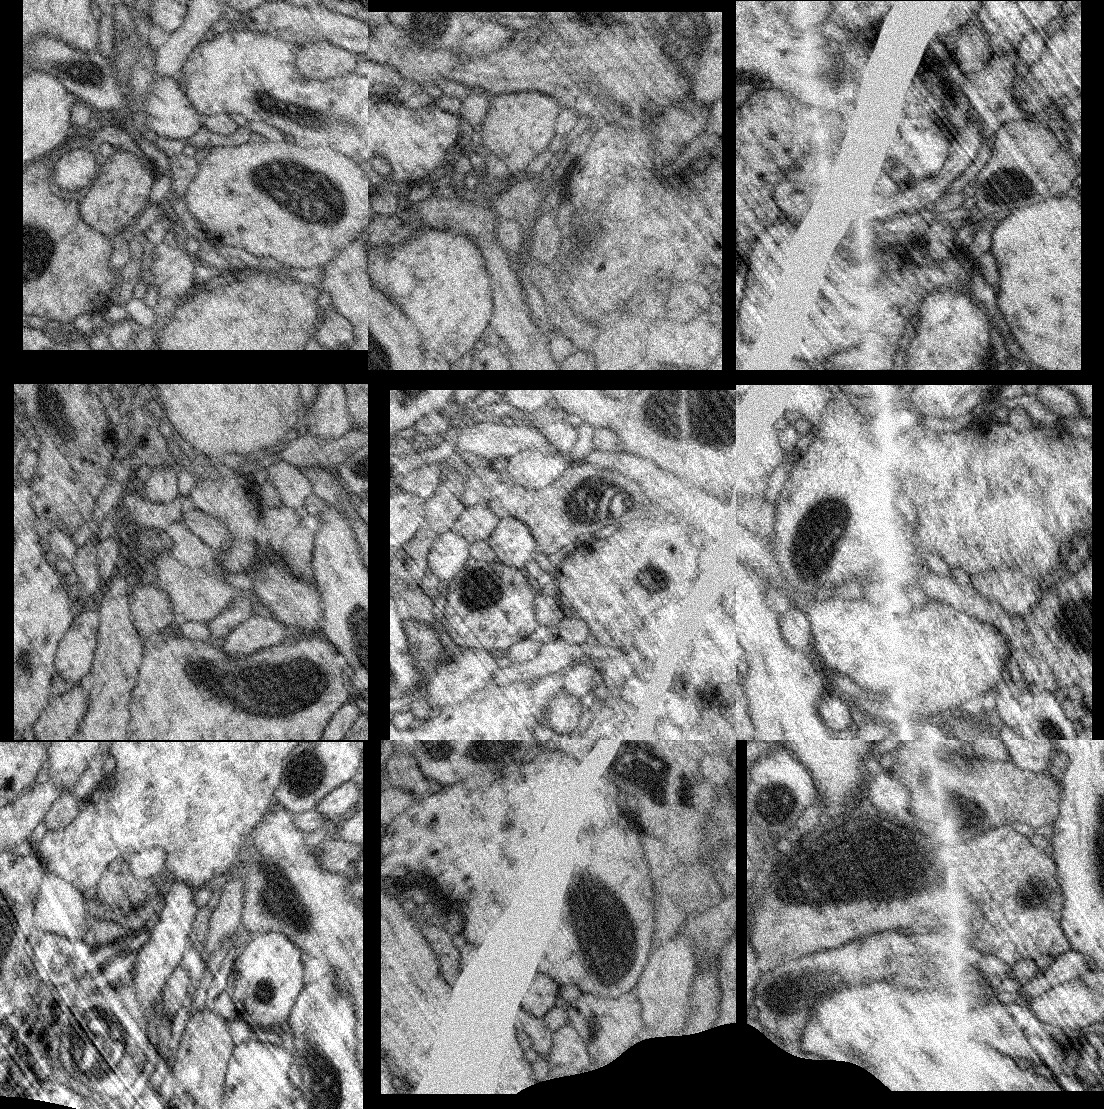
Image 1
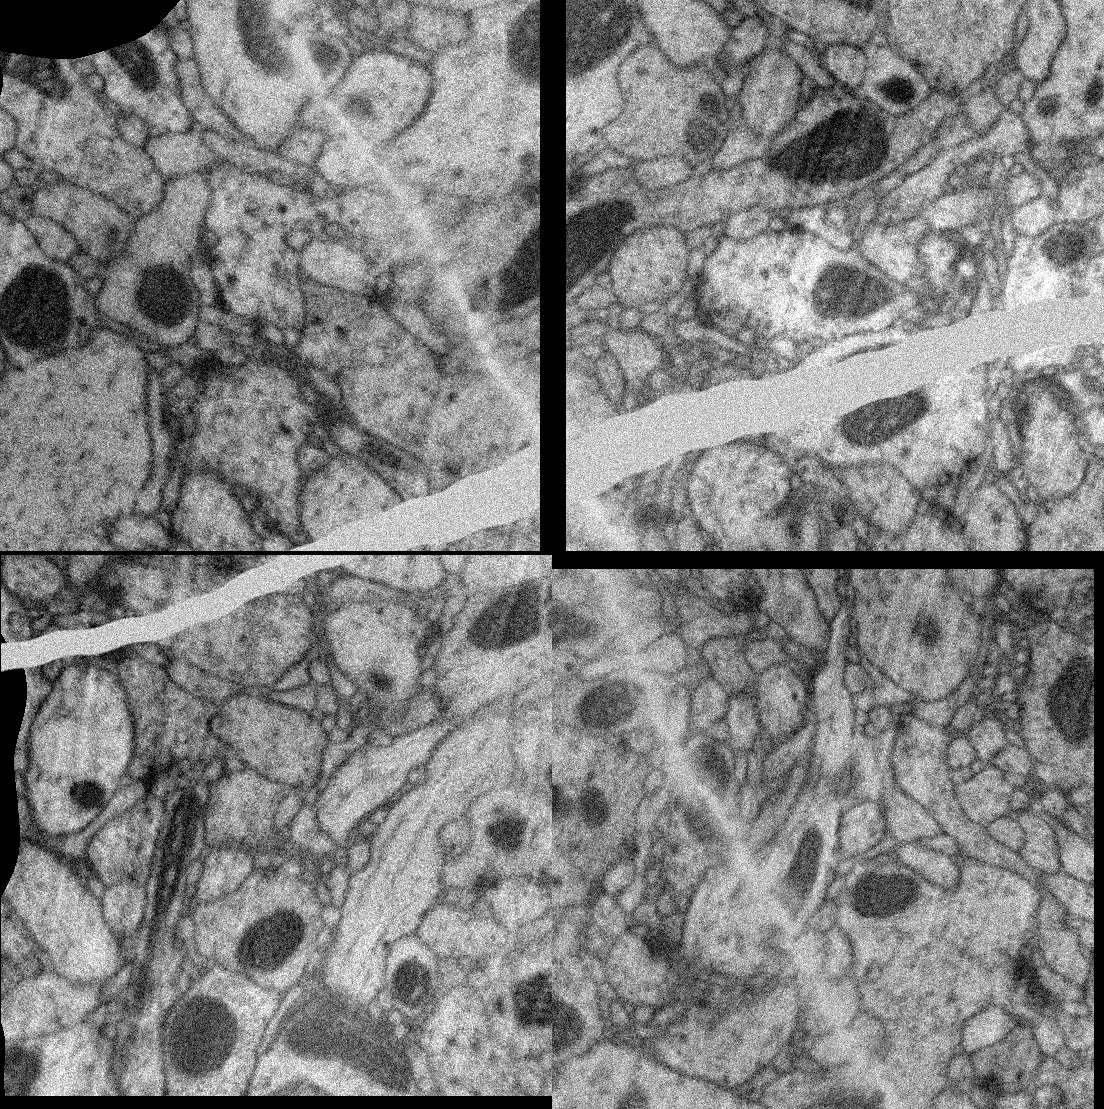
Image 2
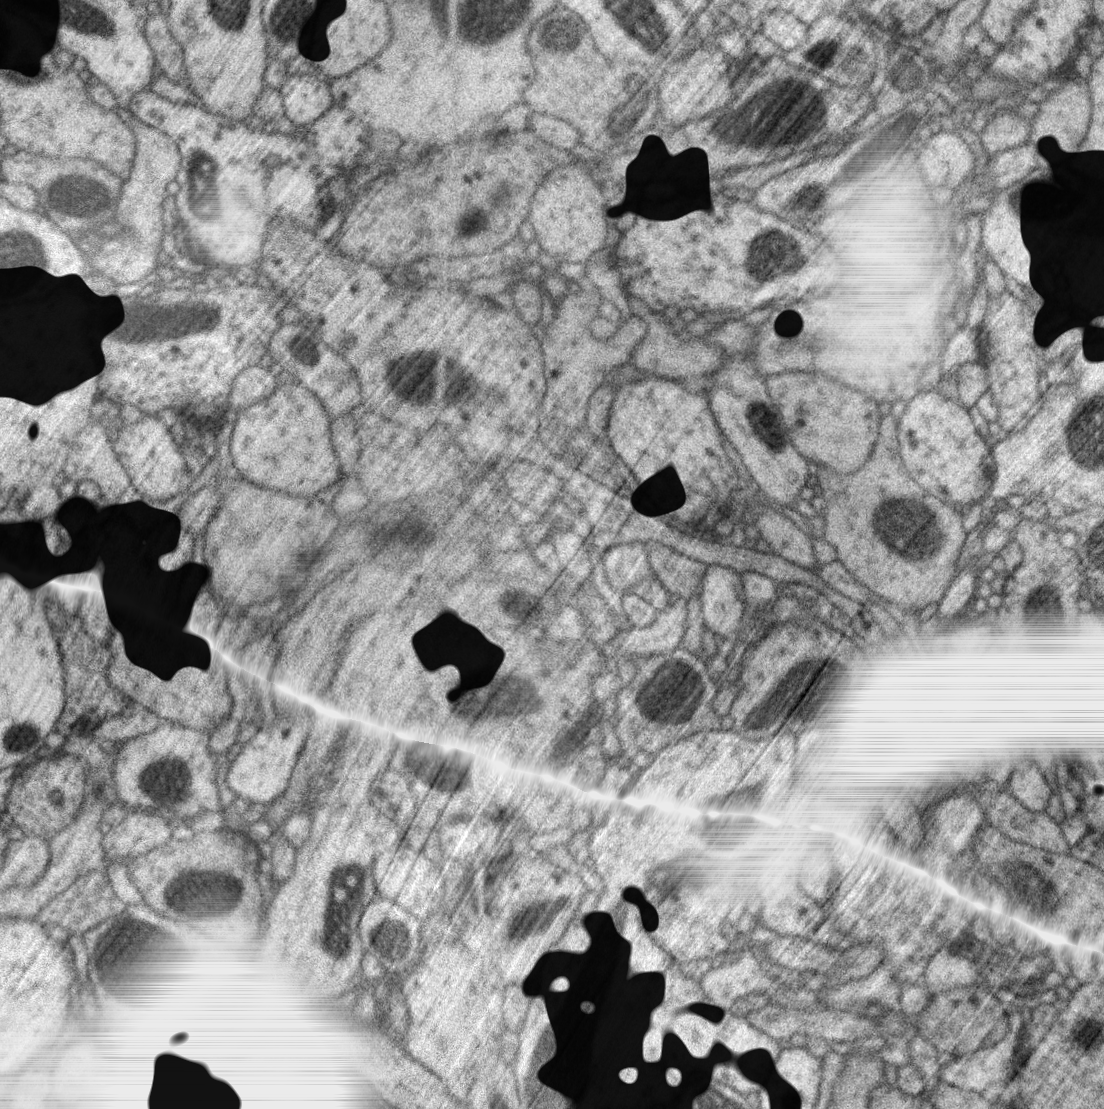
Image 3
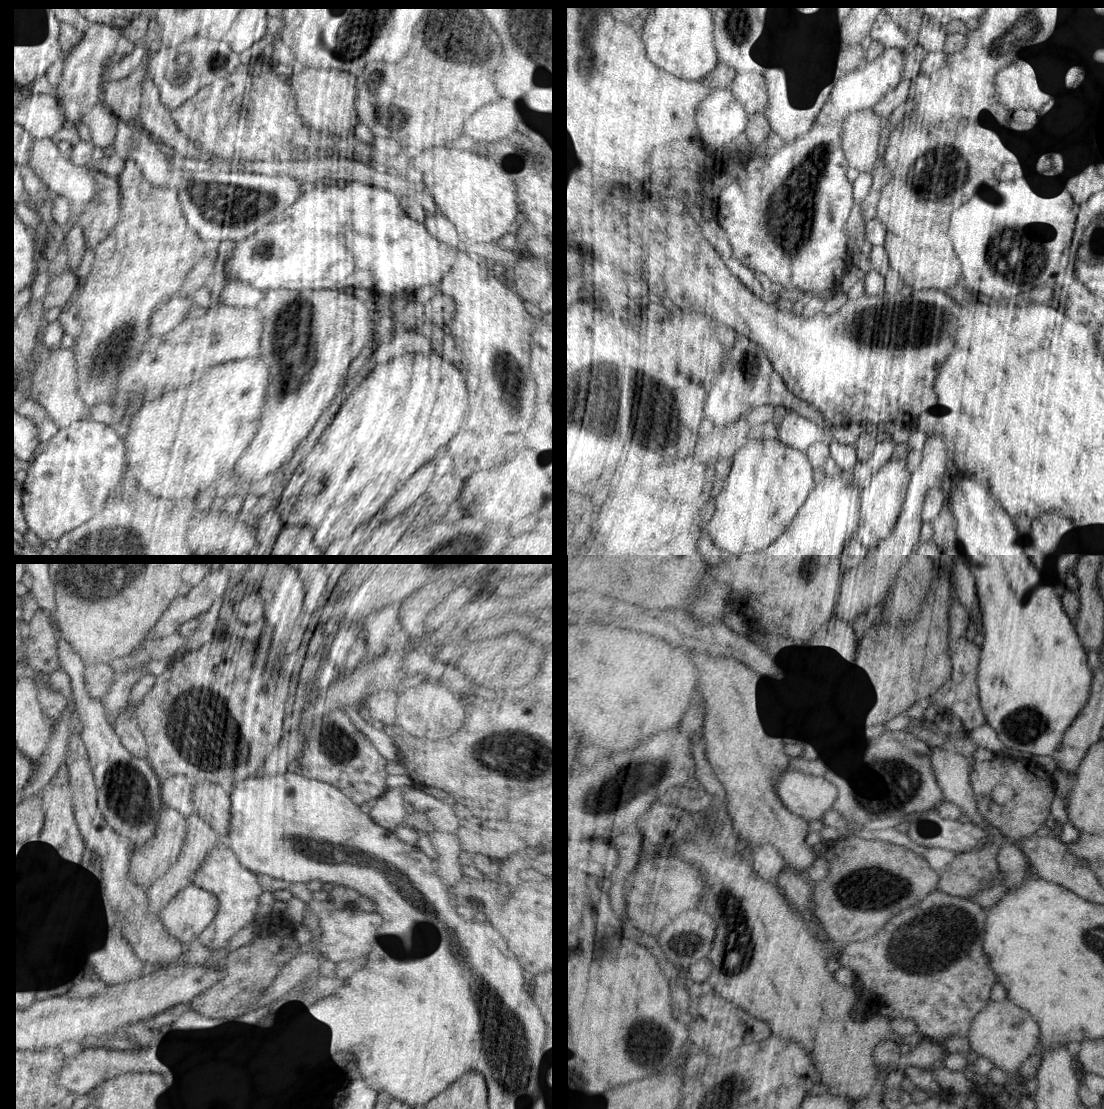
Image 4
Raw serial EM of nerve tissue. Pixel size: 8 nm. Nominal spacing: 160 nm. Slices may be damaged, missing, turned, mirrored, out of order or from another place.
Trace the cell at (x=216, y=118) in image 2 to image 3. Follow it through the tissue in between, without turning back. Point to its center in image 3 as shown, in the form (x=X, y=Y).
(x=168, y=54)

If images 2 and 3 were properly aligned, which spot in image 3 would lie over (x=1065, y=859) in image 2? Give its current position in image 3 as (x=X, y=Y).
(x=1012, y=777)

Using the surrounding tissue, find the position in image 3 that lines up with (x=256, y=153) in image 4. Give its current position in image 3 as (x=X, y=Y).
(x=775, y=154)

